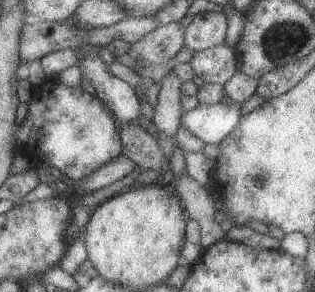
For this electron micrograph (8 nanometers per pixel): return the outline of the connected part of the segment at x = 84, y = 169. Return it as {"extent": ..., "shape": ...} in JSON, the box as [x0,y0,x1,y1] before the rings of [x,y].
{"extent":[16,78,124,181],"shape":[[[48,78],[45,85],[37,86],[34,100],[29,107],[29,115],[16,130],[18,142],[39,146],[45,153],[43,162],[57,167],[72,180],[79,181],[89,177],[124,154],[124,141],[122,134],[119,134],[119,124],[115,122],[117,117],[95,91],[87,91],[81,87],[72,88],[61,84],[57,79]]]}

